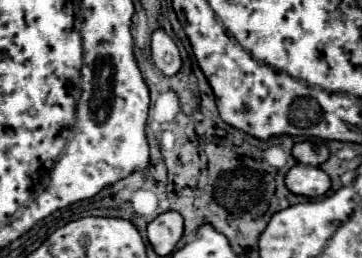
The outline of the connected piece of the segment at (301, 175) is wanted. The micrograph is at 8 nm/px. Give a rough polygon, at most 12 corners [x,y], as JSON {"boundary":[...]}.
{"boundary":[[295,164],[285,178],[301,196],[323,196],[329,176],[307,164]]}

